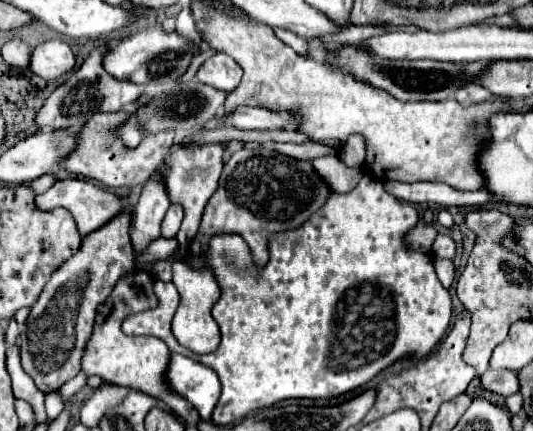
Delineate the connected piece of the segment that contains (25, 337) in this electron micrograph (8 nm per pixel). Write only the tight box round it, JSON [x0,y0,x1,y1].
[19,213,135,393]

